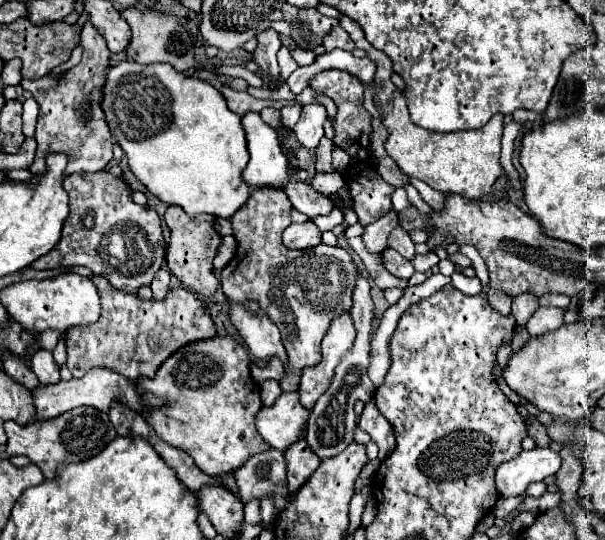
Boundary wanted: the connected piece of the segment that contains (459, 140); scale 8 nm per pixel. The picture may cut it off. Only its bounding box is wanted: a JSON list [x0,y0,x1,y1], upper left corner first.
[340,16,502,198]

